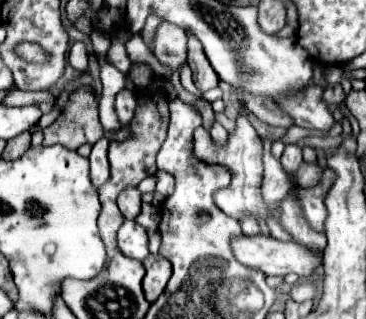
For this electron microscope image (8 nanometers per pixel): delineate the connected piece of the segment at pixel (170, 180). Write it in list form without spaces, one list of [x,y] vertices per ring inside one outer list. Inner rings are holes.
[[[159,170],[157,172],[157,192],[167,198],[173,194],[173,190],[175,190],[175,178],[171,174]]]

